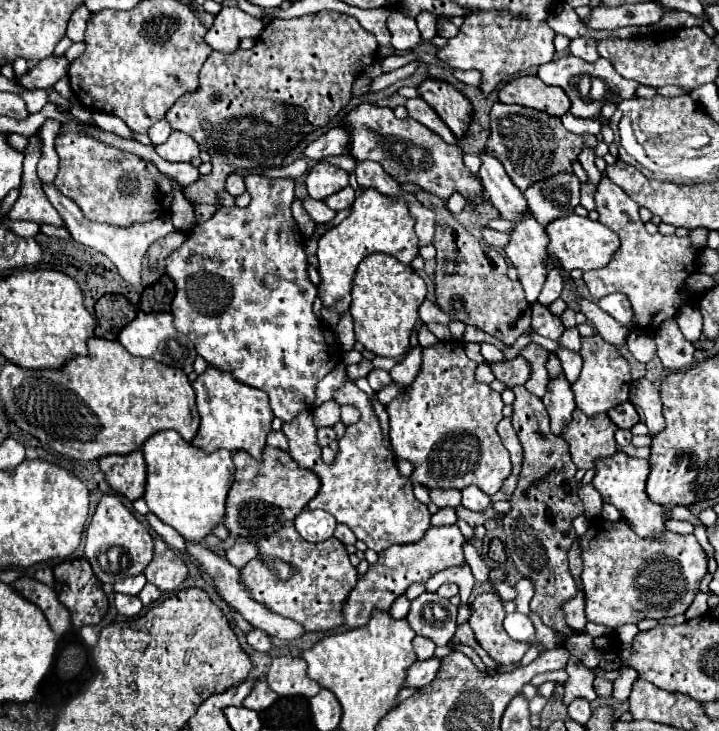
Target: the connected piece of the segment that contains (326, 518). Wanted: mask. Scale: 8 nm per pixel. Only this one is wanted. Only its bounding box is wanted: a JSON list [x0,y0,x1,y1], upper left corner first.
[294,509,336,543]

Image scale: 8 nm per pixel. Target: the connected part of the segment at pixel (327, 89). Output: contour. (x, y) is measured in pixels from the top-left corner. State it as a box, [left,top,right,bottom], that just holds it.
[166,11,376,209]

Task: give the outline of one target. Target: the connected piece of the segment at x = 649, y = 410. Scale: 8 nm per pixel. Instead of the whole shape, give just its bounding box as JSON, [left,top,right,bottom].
[630,379,664,437]

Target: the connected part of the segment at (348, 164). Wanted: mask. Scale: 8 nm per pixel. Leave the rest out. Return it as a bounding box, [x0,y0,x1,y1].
[324,155,354,171]

